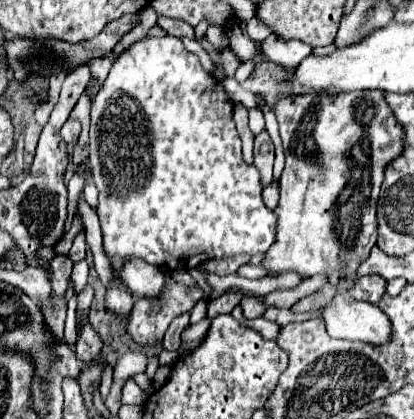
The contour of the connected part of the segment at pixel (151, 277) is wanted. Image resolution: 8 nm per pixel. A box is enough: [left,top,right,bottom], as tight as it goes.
[118,259,166,297]

